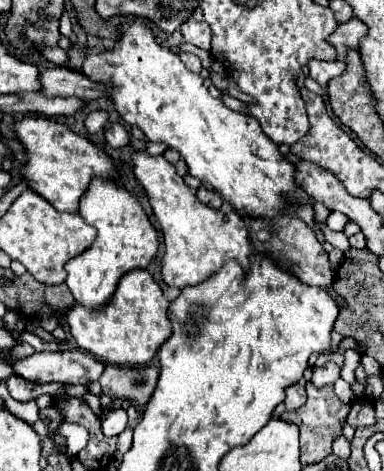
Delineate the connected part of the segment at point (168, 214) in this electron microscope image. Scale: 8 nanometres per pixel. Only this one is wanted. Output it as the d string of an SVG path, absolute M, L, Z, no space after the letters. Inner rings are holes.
M137 152L133 156L133 164L135 178L145 188L163 232L165 256L161 274L167 286L175 286L179 290L185 286L197 286L197 282L205 282L217 274L227 260L237 260L245 272L249 270L253 246L249 240L249 228L239 214L235 214L227 204L213 210L199 202L189 186L185 186L183 178L175 172L173 164L169 164L163 156Z

